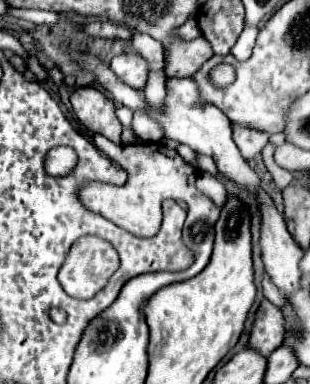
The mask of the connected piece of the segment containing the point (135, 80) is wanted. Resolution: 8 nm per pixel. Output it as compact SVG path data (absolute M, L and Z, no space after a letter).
M127 53L115 56L110 62L110 68L118 76L122 78L126 84L144 90L148 74L150 74L150 64L146 62L140 55L131 53L133 62L119 62L119 60L127 59Z

